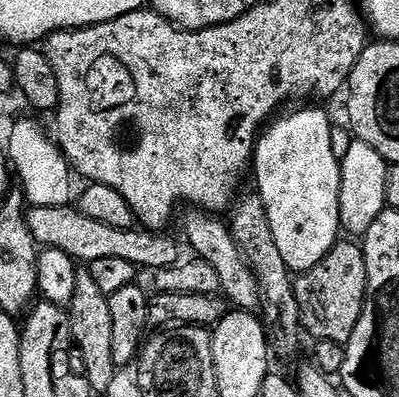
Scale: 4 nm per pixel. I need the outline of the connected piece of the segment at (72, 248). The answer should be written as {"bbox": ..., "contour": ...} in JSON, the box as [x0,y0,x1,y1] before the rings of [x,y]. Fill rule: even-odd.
{"bbox":[27,204,183,272],"contour":[[[73,204],[55,208],[34,206],[28,211],[27,221],[31,228],[31,236],[37,241],[38,247],[67,252],[67,256],[71,256],[78,264],[88,264],[106,256],[116,256],[123,260],[131,260],[131,264],[139,268],[145,269],[146,266],[150,272],[156,272],[177,265],[183,258],[182,243],[177,243],[169,232],[154,232],[144,228],[111,228],[111,224],[99,224],[99,220],[85,216],[81,209]]]}

